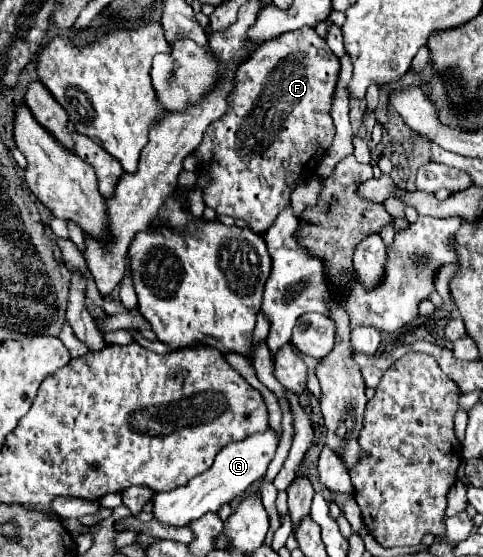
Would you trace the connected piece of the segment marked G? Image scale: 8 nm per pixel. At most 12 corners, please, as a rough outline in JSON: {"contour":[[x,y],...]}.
{"contour":[[275,432],[225,446],[207,472],[153,496],[153,518],[189,526],[265,476]]}

